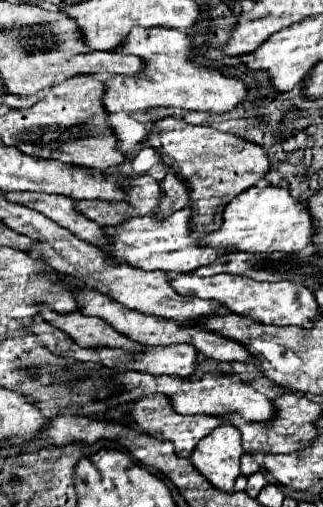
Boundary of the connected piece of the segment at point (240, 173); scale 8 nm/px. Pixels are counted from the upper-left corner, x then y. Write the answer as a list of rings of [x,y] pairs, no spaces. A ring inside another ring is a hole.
[[[162,118],[148,132],[146,144],[158,148],[162,160],[172,166],[172,172],[182,176],[190,186],[190,205],[194,206],[190,226],[196,234],[208,234],[222,226],[224,207],[230,198],[258,184],[270,170],[268,154],[262,146],[240,136],[220,132],[210,126],[194,126],[182,118]]]

